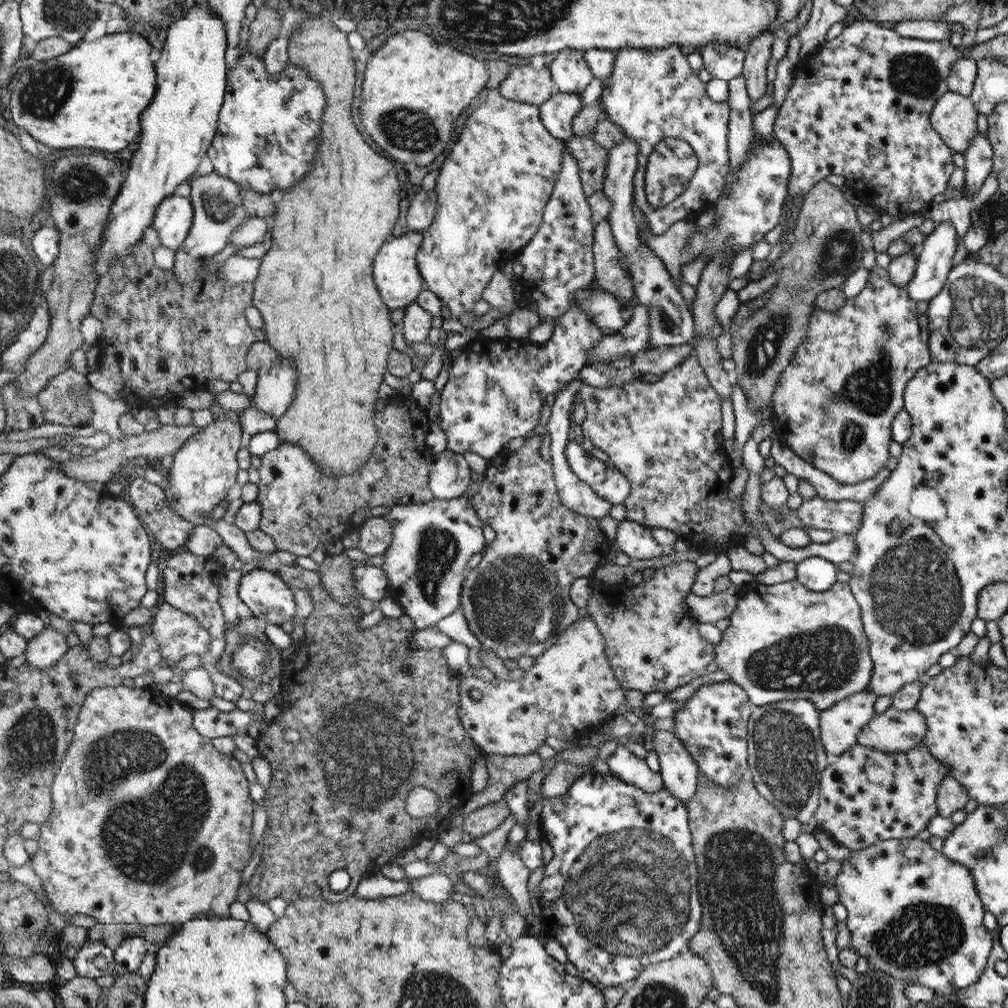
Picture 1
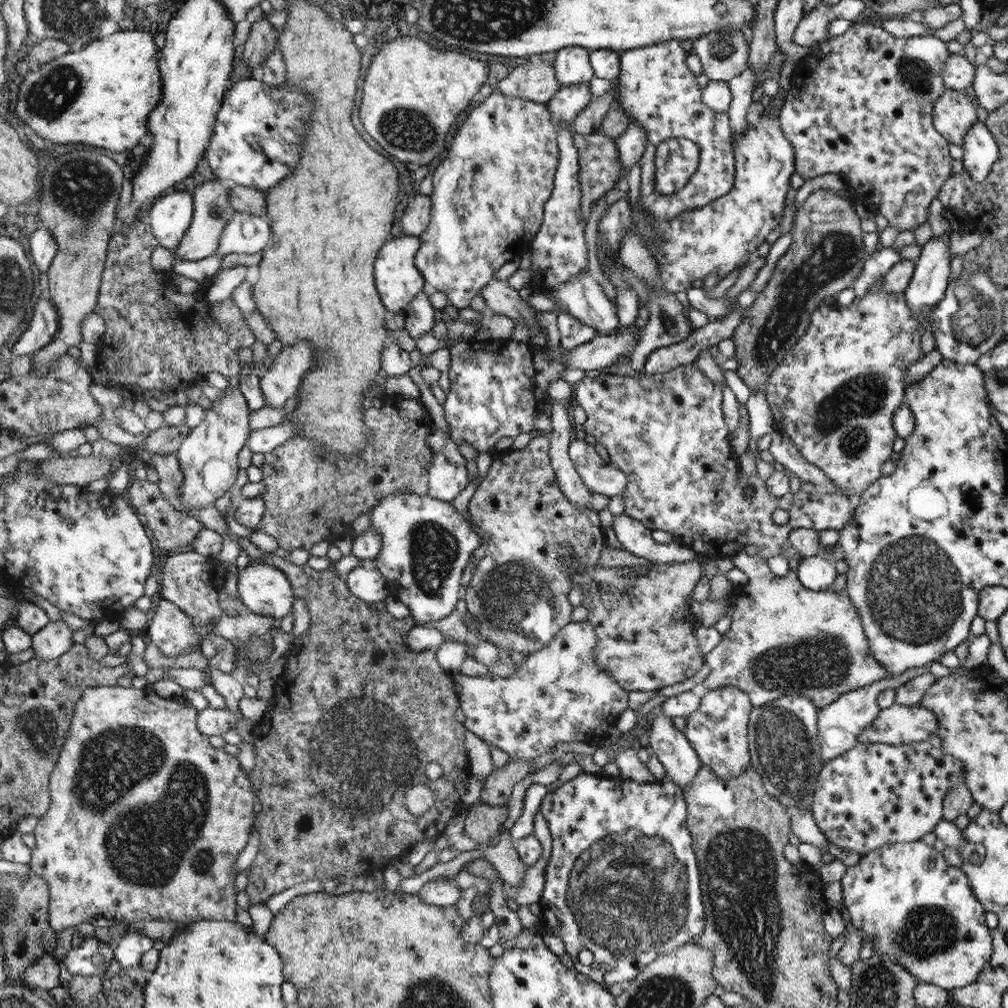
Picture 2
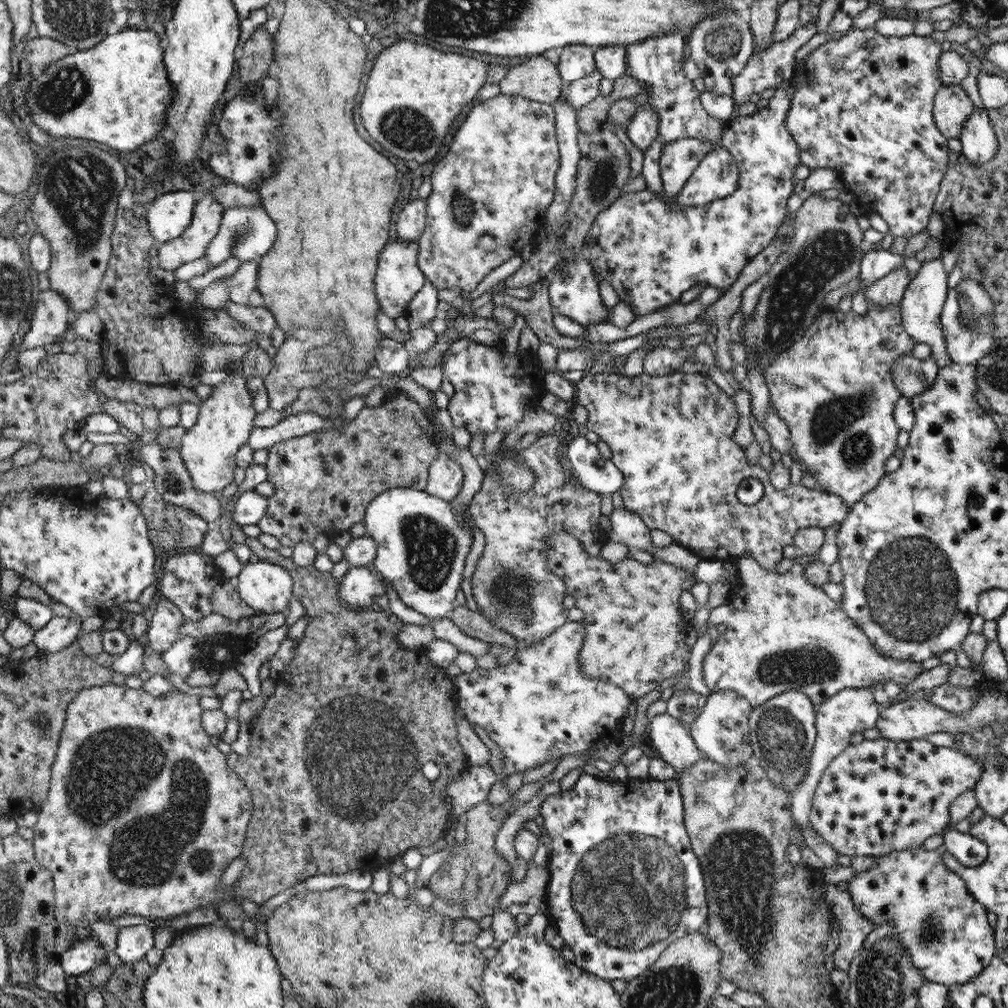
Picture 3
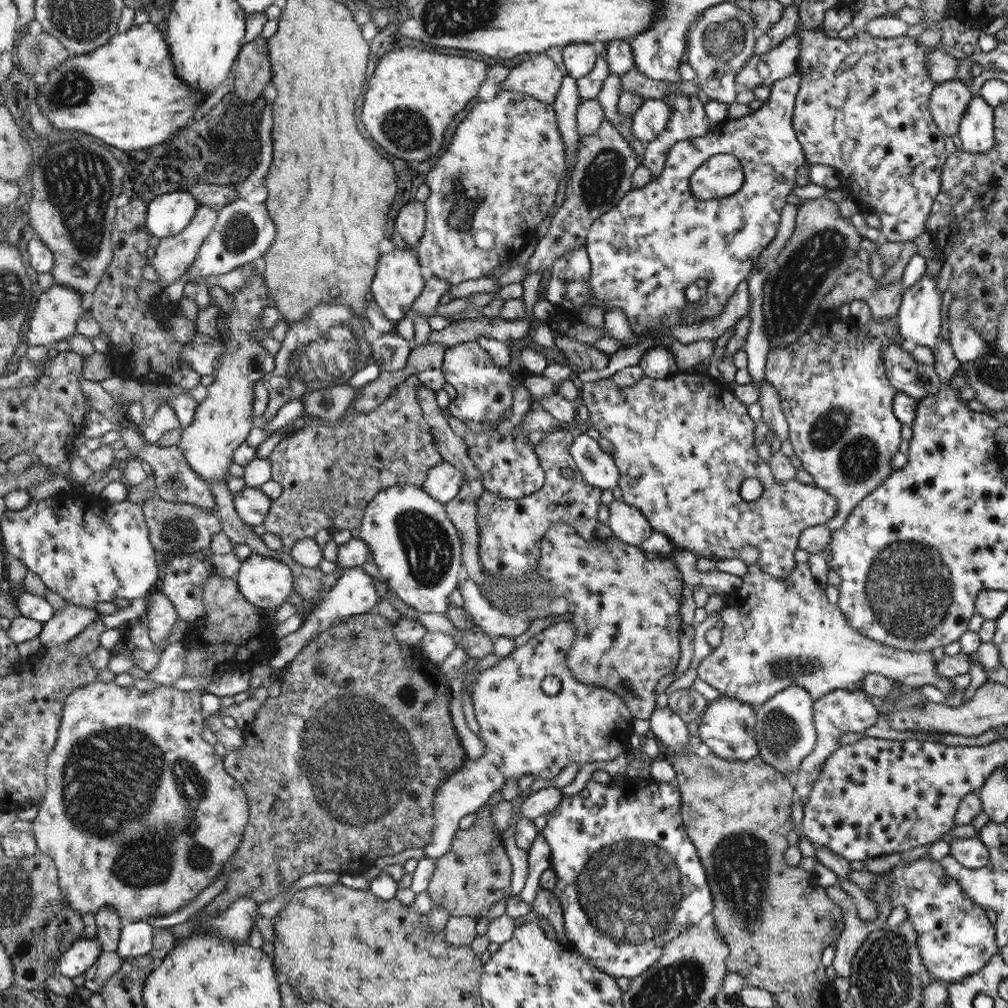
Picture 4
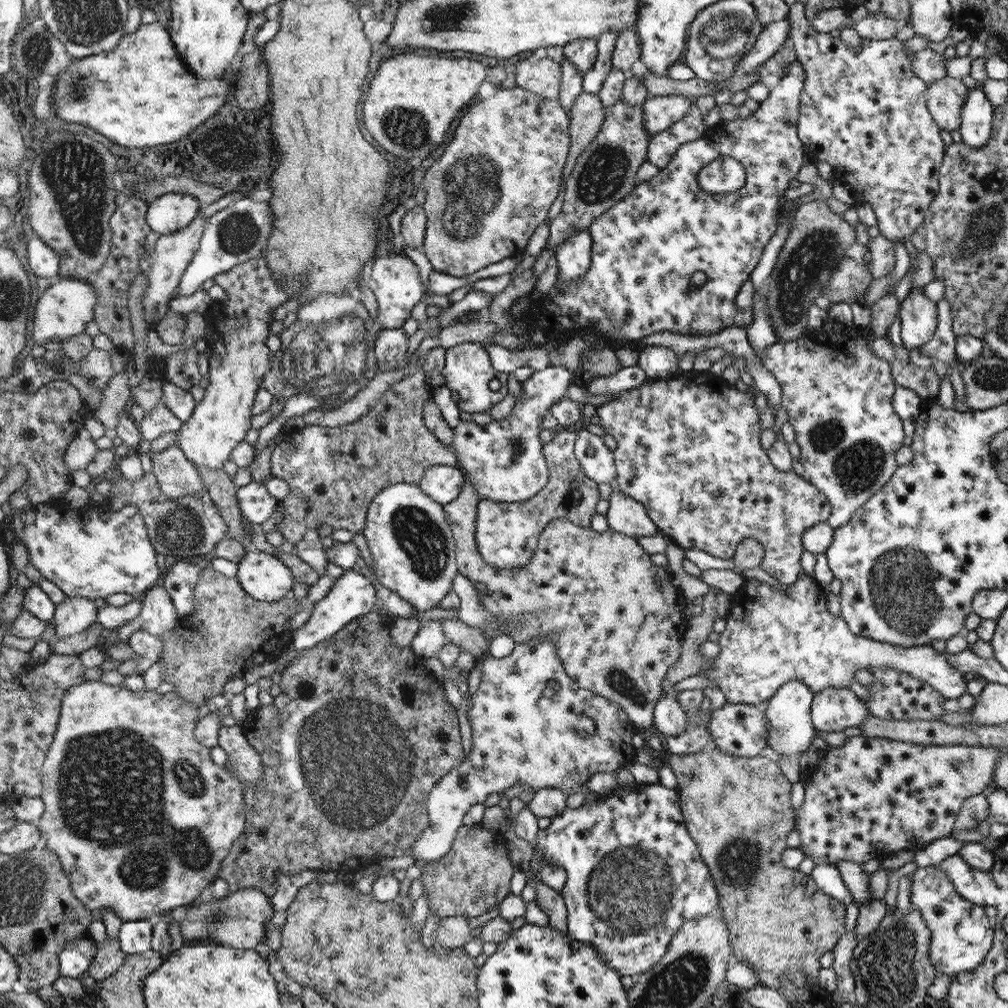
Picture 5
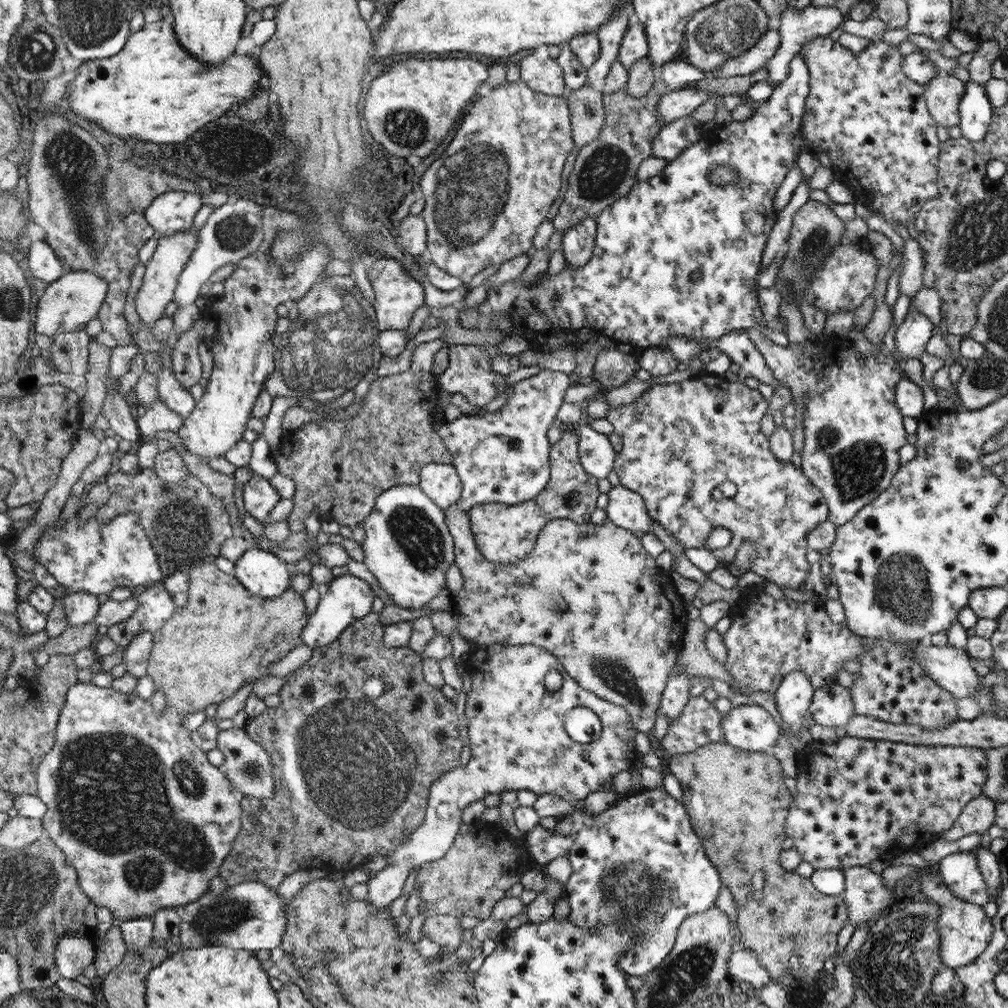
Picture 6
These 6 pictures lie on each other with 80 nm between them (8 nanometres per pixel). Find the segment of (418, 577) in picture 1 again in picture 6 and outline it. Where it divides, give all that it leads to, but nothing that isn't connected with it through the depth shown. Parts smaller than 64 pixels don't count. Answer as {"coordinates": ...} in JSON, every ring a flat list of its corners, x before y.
{"coordinates":[[418,485,392,486,380,493,363,525,366,534,362,545,365,556,363,563,379,582,380,588,392,597,393,604,420,609,447,586,447,573,454,562,453,536,450,536,451,532,448,532,448,526,444,524,442,507,428,498,427,493]]}

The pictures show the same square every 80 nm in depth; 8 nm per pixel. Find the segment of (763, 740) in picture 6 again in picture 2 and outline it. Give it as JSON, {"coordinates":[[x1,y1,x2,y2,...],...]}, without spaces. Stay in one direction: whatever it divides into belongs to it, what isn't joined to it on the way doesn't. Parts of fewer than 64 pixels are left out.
{"coordinates":[[721,686,702,696,700,706,688,716,684,736,698,753,703,766,710,766,720,778,736,778,750,768,750,734,748,724,754,708,750,696,737,686]]}

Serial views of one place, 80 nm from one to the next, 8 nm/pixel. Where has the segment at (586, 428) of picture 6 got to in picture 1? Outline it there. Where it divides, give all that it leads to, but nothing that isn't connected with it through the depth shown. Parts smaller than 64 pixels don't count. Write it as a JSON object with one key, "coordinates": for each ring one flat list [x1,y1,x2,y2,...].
{"coordinates":[[574,441,566,446,566,458,570,470,581,482,590,486,600,498,612,505,624,505,632,488,623,472,596,460,596,457,588,456,586,450,574,444]]}

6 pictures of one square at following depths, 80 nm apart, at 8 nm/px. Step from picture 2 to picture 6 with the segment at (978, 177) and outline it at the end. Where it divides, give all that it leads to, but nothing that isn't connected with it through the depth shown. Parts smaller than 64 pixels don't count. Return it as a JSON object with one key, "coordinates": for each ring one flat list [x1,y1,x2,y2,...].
{"coordinates":[[972,81,967,84,967,94,964,94,963,101,960,102,959,114,962,116,959,126,963,141,978,142,988,134,993,117,993,107,985,92,985,85]]}

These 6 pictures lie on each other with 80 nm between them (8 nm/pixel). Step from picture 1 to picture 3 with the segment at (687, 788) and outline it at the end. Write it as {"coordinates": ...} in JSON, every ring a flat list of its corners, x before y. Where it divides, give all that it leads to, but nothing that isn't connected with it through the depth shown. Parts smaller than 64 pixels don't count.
{"coordinates":[[665,713,654,716,649,728,650,746,654,746,658,756,675,770,674,778,678,779,702,757,702,752,680,720]]}

